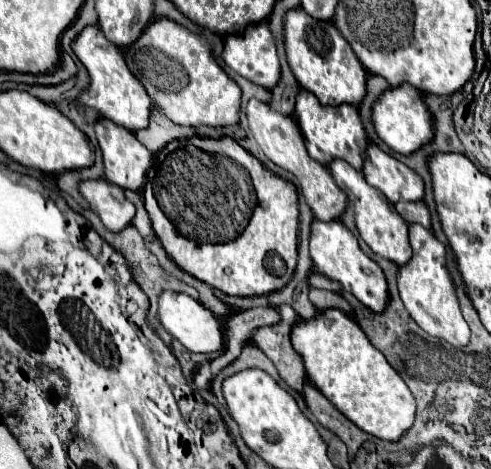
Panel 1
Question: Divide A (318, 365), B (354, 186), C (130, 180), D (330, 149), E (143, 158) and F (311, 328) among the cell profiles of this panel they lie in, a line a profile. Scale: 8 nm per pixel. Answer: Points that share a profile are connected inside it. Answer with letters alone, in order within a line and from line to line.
A F
B
C E
D

